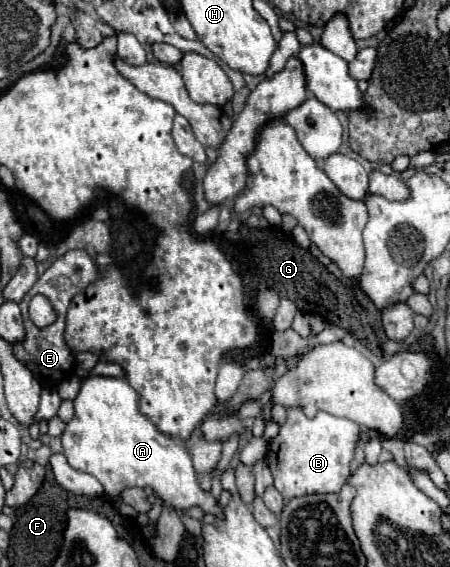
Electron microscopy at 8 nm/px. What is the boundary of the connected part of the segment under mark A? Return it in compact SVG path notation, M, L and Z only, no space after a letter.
M88 377L74 399L76 413L62 435L68 463L78 471L94 475L112 499L120 499L120 493L130 487L150 487L174 509L198 505L204 513L224 519L214 495L200 487L186 447L158 431L150 417L140 411L138 399L138 393L124 377Z

